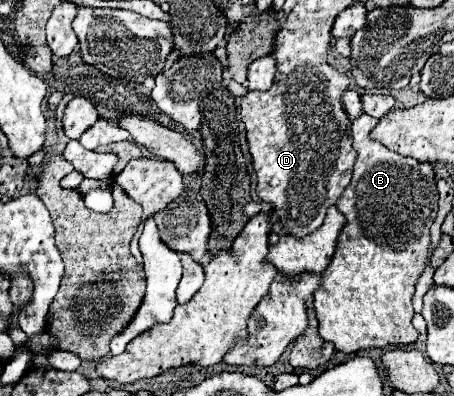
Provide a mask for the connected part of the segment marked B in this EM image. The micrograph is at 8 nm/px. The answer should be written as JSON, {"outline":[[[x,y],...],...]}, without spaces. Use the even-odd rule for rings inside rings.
{"outline":[[[368,114],[352,120],[352,146],[358,158],[352,182],[336,202],[348,222],[340,232],[330,266],[322,272],[322,286],[314,294],[318,332],[344,354],[416,342],[412,296],[428,264],[430,226],[438,212],[432,164],[404,158],[370,140],[368,132],[376,122]]]}

